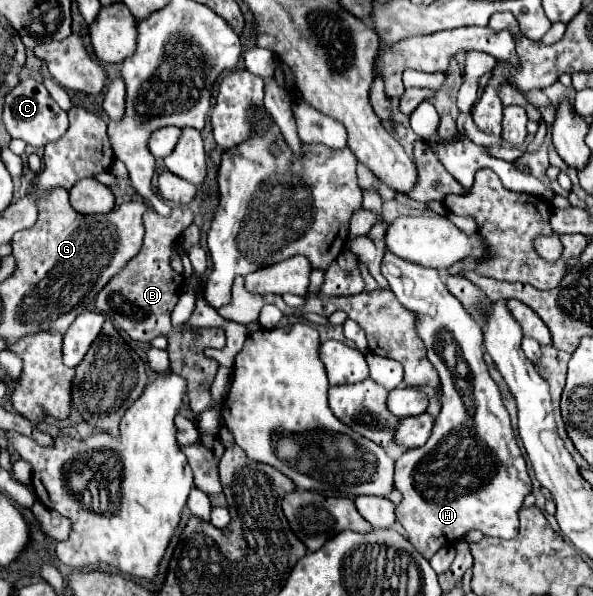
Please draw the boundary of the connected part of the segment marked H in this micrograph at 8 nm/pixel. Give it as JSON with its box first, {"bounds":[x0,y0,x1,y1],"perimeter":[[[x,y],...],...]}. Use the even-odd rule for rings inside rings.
{"bounds":[381,250,531,560],"perimeter":[[[385,250],[381,272],[397,300],[419,314],[417,334],[425,342],[431,364],[441,374],[443,388],[443,408],[435,418],[429,440],[421,448],[407,450],[395,462],[395,488],[403,494],[397,520],[425,560],[431,560],[437,550],[461,540],[471,530],[481,530],[485,536],[513,538],[517,534],[517,512],[531,492],[531,478],[501,392],[483,360],[481,326],[447,290],[437,270],[415,266]],[[471,470],[489,472],[487,480],[473,490]]]}

